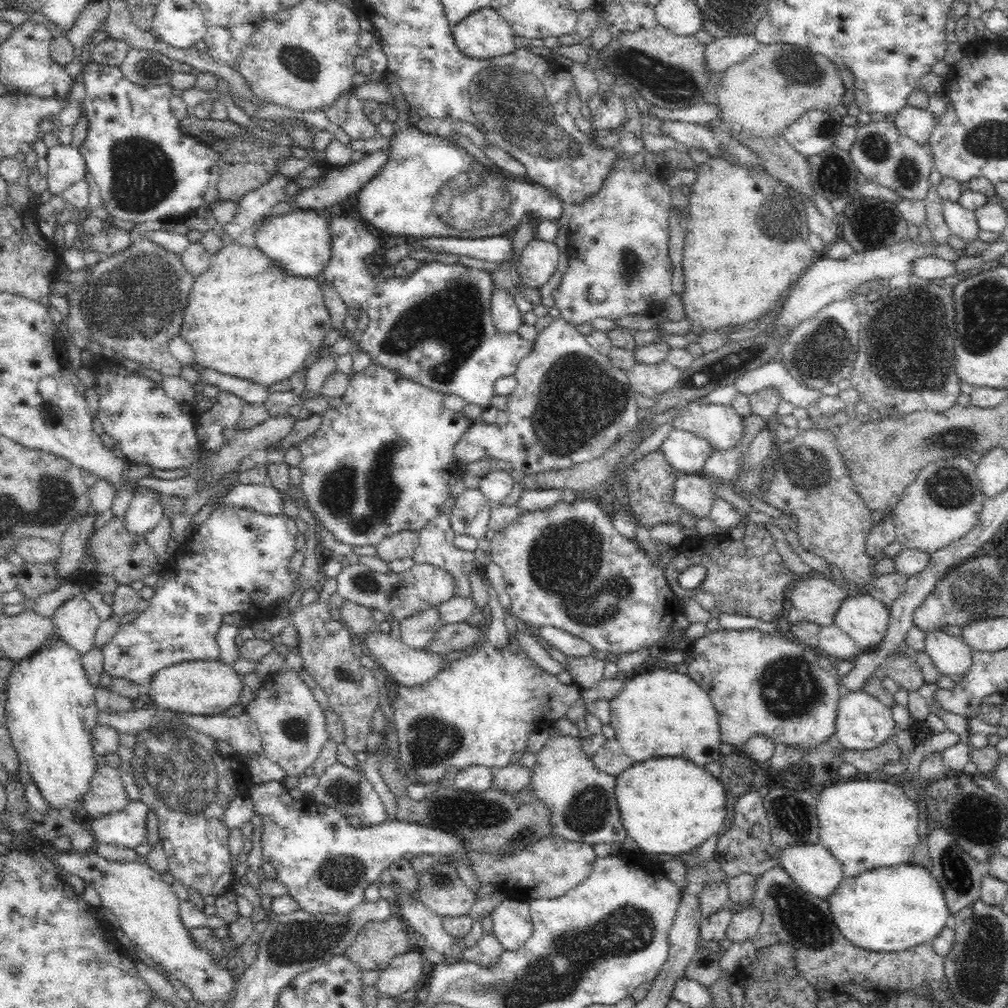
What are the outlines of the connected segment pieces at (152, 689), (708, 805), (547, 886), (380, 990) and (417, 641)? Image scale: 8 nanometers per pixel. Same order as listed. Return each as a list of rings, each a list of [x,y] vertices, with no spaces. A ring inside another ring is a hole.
[[[184,661],[158,670],[149,682],[146,693],[154,706],[180,713],[219,715],[239,704],[242,676],[222,661]]]
[[[668,756],[634,763],[616,777],[616,796],[622,824],[628,836],[647,854],[682,854],[695,852],[712,836],[717,836],[726,821],[726,791],[719,777],[708,774],[686,758]]]
[[[553,833],[509,855],[476,852],[466,855],[472,862],[471,869],[482,886],[491,884],[495,891],[506,892],[509,899],[526,902],[536,898],[559,898],[567,894],[590,876],[597,857],[592,845],[572,842]]]
[[[421,950],[400,954],[392,960],[386,971],[382,971],[380,980],[370,989],[372,998],[379,994],[395,997],[413,990],[429,967]]]
[[[426,606],[426,610],[402,618],[398,635],[401,641],[418,650],[428,646],[434,640],[434,634],[444,626],[439,606]]]

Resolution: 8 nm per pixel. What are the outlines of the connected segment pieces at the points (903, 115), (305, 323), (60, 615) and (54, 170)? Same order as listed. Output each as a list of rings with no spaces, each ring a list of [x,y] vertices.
[[[906,105],[891,119],[900,133],[914,142],[924,145],[929,142],[932,130],[935,127],[935,117],[930,111]]]
[[[234,240],[231,245],[223,246],[216,254],[212,255],[209,267],[202,274],[195,277],[184,310],[183,323],[179,335],[194,349],[197,363],[200,366],[214,369],[222,374],[236,376],[236,378],[251,380],[262,386],[269,387],[275,382],[289,379],[298,369],[302,368],[304,360],[323,345],[325,336],[330,332],[332,327],[330,313],[328,312],[328,309],[326,309],[322,287],[318,281],[314,278],[290,276],[270,260],[266,254],[264,254],[263,250],[260,250],[258,247],[246,247]]]
[[[77,595],[63,602],[51,616],[55,634],[75,648],[81,655],[86,654],[90,648],[95,646],[96,630],[101,622],[94,606],[82,595]]]
[[[61,143],[47,150],[47,194],[60,194],[75,182],[84,179],[85,160],[79,148]]]

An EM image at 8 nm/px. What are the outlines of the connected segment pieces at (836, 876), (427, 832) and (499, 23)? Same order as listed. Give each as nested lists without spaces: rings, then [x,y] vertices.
[[[819,842],[783,848],[779,857],[796,885],[817,898],[828,900],[846,878],[839,860]]]
[[[280,781],[254,784],[250,788],[250,798],[254,810],[262,814],[261,850],[263,858],[270,861],[277,872],[276,879],[286,888],[287,895],[292,898],[300,910],[312,915],[316,914],[350,914],[366,902],[367,887],[380,881],[380,874],[406,854],[456,854],[462,853],[462,839],[454,833],[434,829],[434,827],[418,825],[406,821],[384,821],[374,826],[359,825],[354,827],[348,823],[345,814],[328,805],[310,801],[306,796],[300,800],[289,798],[285,784]]]
[[[490,6],[473,11],[451,29],[456,46],[472,58],[494,58],[516,49],[512,27]]]

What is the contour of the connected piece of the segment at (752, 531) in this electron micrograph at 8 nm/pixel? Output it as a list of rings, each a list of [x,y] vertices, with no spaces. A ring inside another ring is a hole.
[[[748,523],[746,536],[740,542],[733,542],[730,535],[701,535],[698,531],[675,547],[678,558],[666,569],[667,579],[674,594],[680,598],[694,597],[698,592],[710,592],[720,612],[754,617],[764,622],[781,619],[787,610],[784,606],[784,590],[793,584],[796,574],[786,566],[775,548],[774,538],[763,524]],[[702,565],[706,576],[695,588],[684,589],[678,583],[678,576],[689,566]]]

